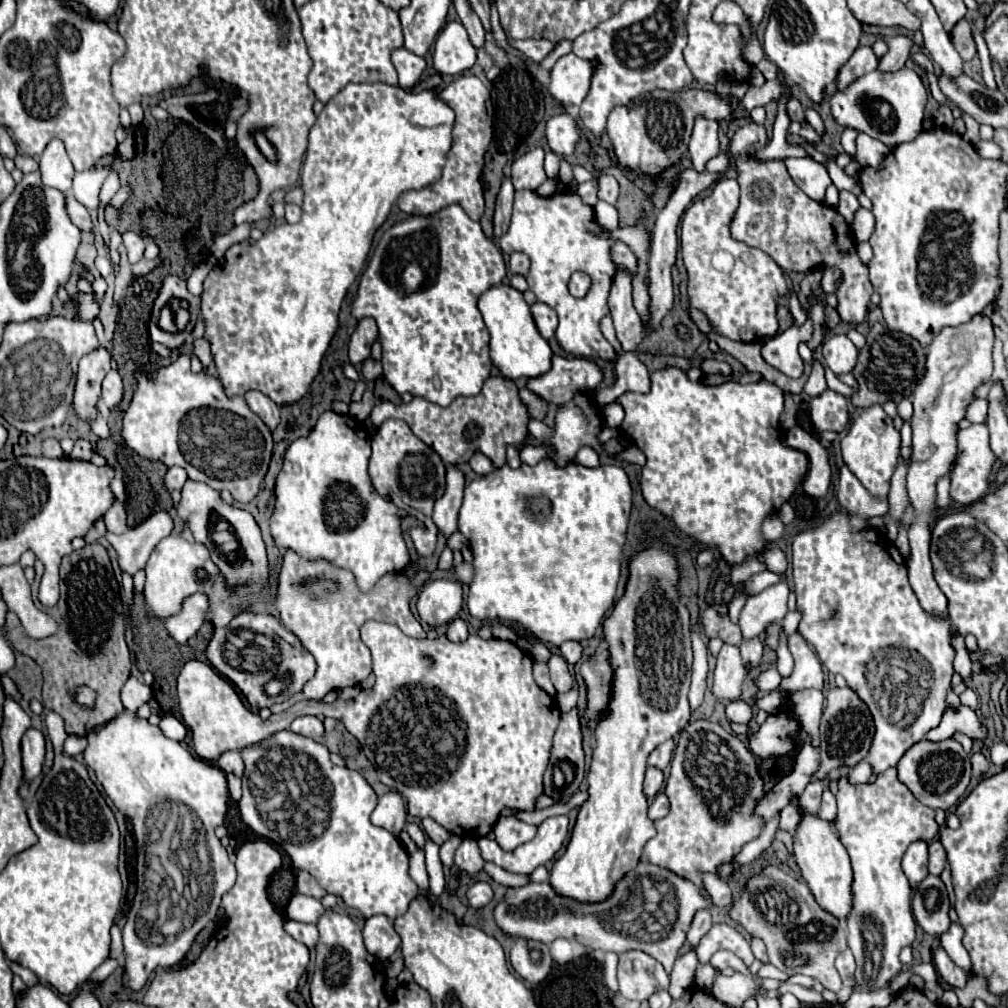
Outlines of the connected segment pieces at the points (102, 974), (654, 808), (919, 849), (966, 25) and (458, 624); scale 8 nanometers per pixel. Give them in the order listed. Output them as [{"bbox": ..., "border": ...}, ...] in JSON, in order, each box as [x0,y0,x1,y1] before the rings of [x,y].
[{"bbox":[90,959,118,981],"border":[[[106,959],[99,967],[97,967],[90,975],[91,981],[104,981],[117,968],[118,961],[116,959]]]},{"bbox":[649,793,669,821],"border":[[[659,793],[649,805],[649,819],[657,821],[657,819],[663,819],[667,813],[669,813],[669,799],[665,793]]]},{"bbox":[903,841,929,889],"border":[[[915,841],[909,845],[909,849],[903,855],[903,871],[905,871],[913,889],[917,889],[919,883],[929,875],[929,871],[927,871],[927,843],[925,841]]]},{"bbox":[951,19,977,61],"border":[[[963,19],[951,31],[951,43],[953,43],[953,47],[957,49],[957,53],[961,55],[963,61],[971,61],[977,55],[975,41],[973,41],[973,35],[971,35],[971,27],[973,27],[973,23]]]},{"bbox":[447,619,469,643],"border":[[[453,619],[451,623],[449,623],[449,629],[447,629],[447,639],[449,641],[455,641],[455,643],[461,643],[461,641],[465,641],[469,637],[469,633],[467,633],[467,625],[463,623],[463,619]]]}]

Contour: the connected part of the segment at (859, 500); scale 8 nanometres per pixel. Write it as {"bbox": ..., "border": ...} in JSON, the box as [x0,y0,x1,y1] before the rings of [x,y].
{"bbox":[837,465,889,517],"border":[[[847,465],[841,467],[841,483],[839,483],[837,499],[849,515],[879,517],[879,515],[885,515],[889,511],[887,499],[875,499],[861,485],[861,481],[847,469]]]}

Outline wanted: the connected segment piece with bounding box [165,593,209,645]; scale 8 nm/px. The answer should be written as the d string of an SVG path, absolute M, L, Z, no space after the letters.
M193 593L191 597L187 597L181 605L181 611L165 619L165 627L169 635L179 645L187 643L201 629L207 609L209 609L209 603L207 603L207 597L203 597L203 593Z

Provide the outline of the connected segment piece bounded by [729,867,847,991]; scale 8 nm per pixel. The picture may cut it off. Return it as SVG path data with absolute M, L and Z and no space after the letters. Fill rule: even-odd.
M767 867L763 873L749 879L747 891L743 891L741 899L733 903L729 911L731 917L741 923L751 935L765 941L771 965L789 975L809 975L829 991L841 989L841 977L835 969L835 957L847 949L847 927L815 903L805 883L793 879L779 867ZM779 889L787 895L787 903L771 905L771 895Z

